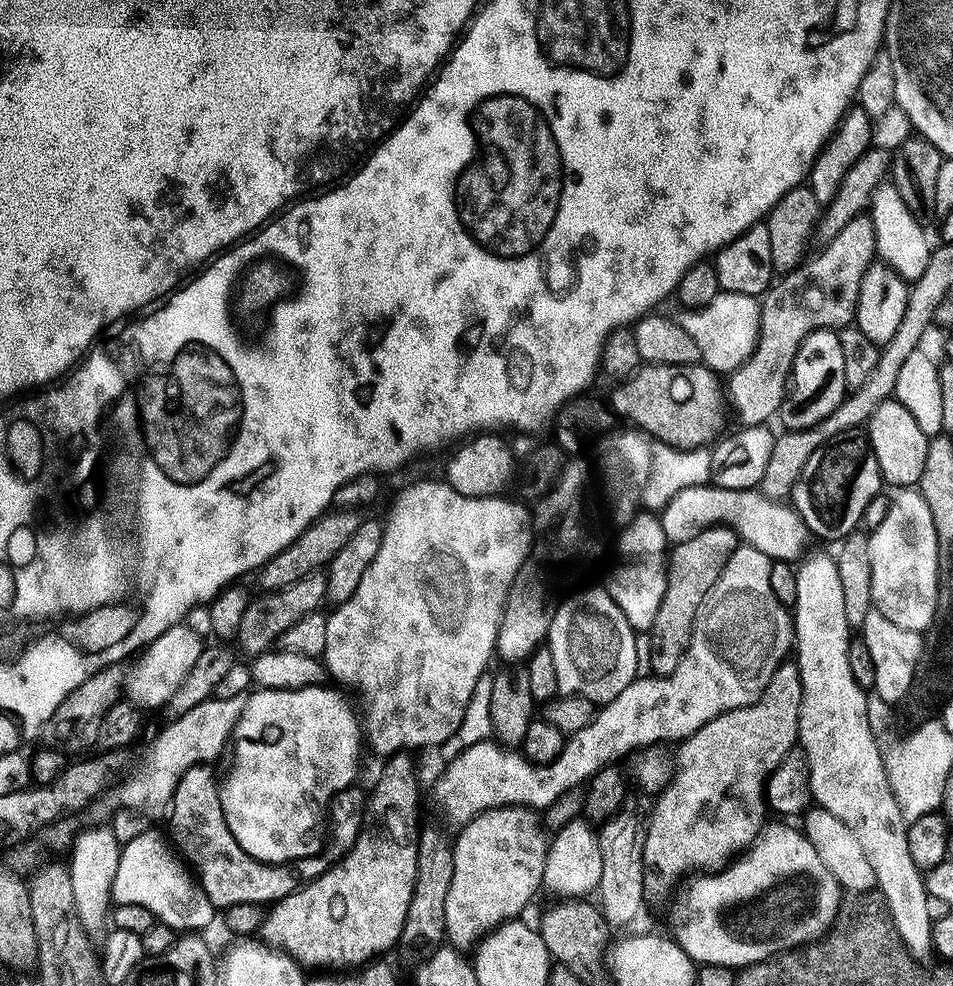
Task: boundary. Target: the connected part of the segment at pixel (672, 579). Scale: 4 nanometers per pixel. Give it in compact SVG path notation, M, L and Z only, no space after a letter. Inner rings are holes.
M716 524L671 549L666 560L668 566L666 594L662 594L658 615L647 631L650 638L650 666L655 675L669 676L686 654L691 635L694 634L698 608L710 588L714 586L715 580L722 574L723 568L733 563L735 556L732 555L736 552L736 543L738 543L736 531Z

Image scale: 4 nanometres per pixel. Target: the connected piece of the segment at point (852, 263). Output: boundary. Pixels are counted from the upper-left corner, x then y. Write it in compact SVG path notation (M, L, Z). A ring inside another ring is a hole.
M865 214L852 219L833 240L827 241L816 257L805 259L799 268L793 268L775 281L759 301L758 320L780 320L780 344L783 348L798 350L804 339L820 328L839 330L851 325L856 319L856 303L866 270L877 259L874 222L871 215Z

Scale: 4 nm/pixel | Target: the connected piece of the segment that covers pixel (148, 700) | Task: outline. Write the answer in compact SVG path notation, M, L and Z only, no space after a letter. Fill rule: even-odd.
M182 622L170 626L166 634L158 634L154 642L150 642L135 657L136 665L130 668L126 682L126 696L145 710L160 708L171 700L177 699L182 682L186 682L186 674L190 674L194 662L198 662L198 654L202 647L198 637Z

